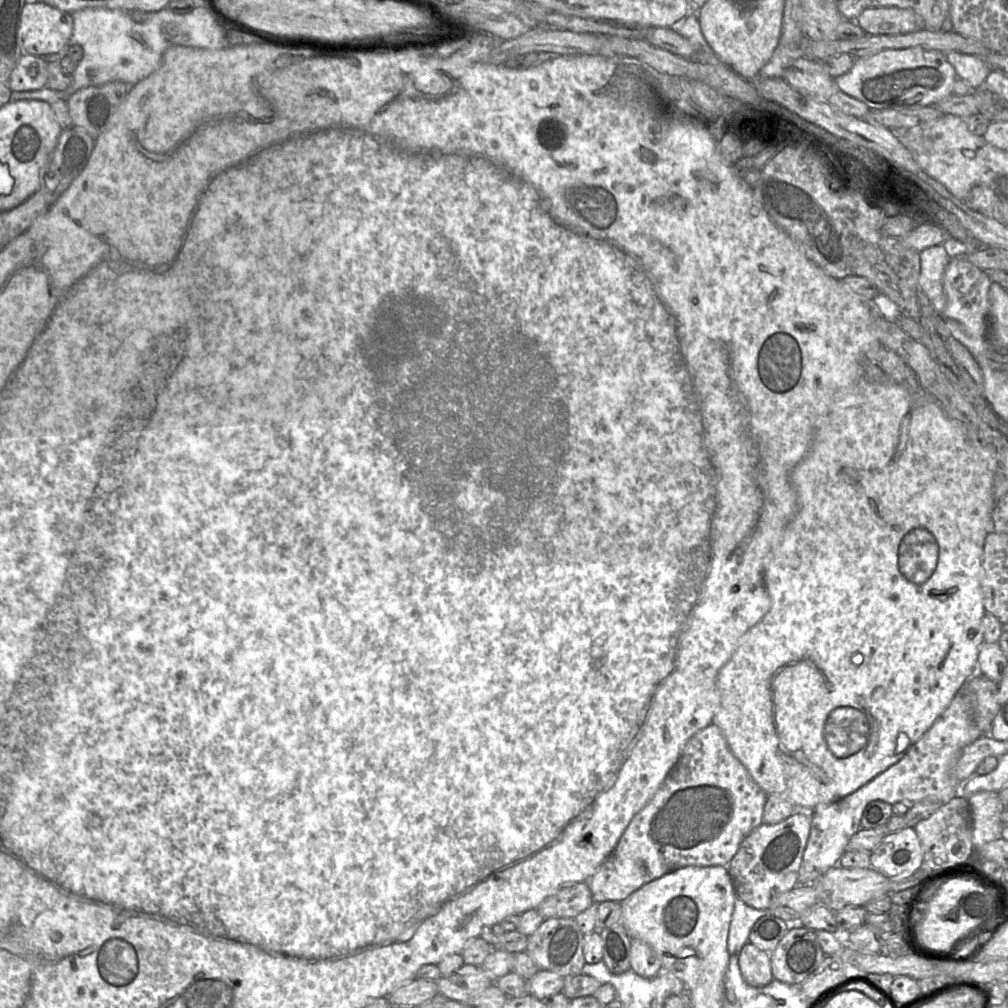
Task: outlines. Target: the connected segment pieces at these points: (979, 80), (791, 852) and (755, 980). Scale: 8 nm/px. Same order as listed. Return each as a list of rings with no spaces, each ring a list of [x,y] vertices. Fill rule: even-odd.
[[[956,51],[946,53],[946,57],[959,79],[973,89],[983,86],[990,67],[982,57]]]
[[[804,810],[779,823],[762,823],[754,828],[726,866],[737,897],[755,909],[769,909],[778,896],[795,888],[810,829],[811,813]]]
[[[747,942],[739,954],[740,972],[744,981],[753,987],[764,987],[773,980],[770,953]]]

